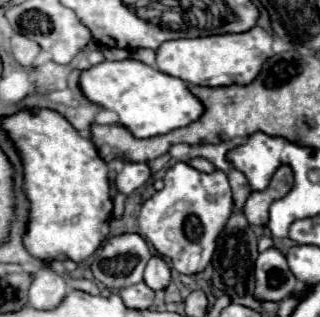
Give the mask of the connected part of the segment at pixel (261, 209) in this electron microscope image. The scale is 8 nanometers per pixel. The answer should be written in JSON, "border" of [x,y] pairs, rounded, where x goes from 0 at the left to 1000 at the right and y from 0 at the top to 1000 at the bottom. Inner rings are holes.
{"border":[[[834,593],[822,606],[784,606],[784,618],[772,625],[772,644],[759,656],[766,688],[778,694],[778,707],[791,713],[828,713],[841,700],[841,644],[866,625],[872,612],[859,612],[859,593]]]}

